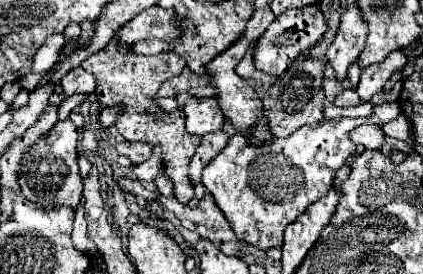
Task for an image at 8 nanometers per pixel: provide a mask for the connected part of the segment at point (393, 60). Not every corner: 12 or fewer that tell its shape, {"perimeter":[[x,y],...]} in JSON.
{"perimeter":[[394,51],[382,63],[368,65],[358,83],[360,103],[382,91],[406,57]]}

